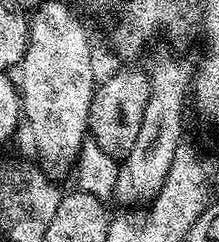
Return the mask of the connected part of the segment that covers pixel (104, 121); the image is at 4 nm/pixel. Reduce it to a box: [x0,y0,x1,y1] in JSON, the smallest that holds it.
[88,68,151,162]

